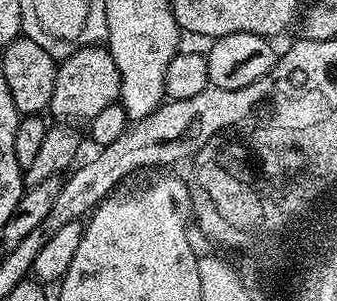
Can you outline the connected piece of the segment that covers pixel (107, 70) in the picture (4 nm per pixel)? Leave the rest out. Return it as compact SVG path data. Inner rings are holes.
M101 45L79 47L68 52L57 64L55 93L51 93L48 114L57 118L54 120L81 125L107 109L107 105L118 102L120 97L121 74L109 50Z

